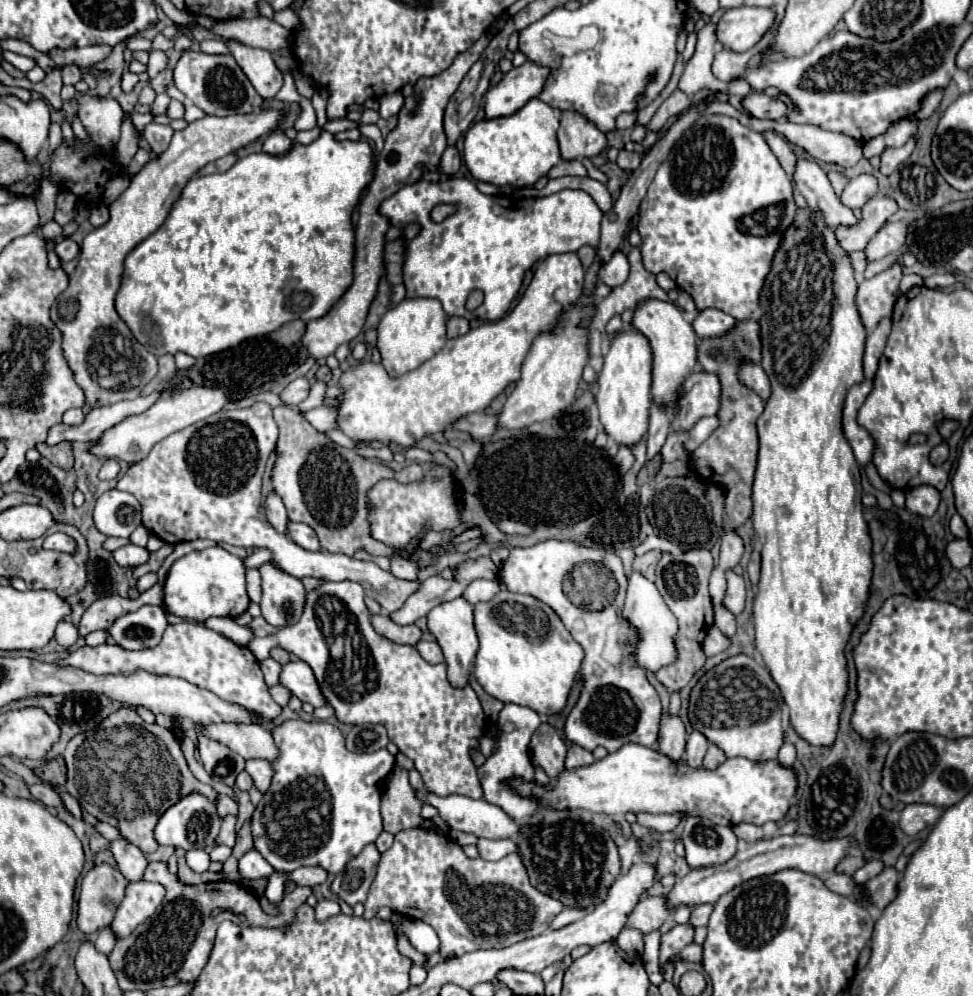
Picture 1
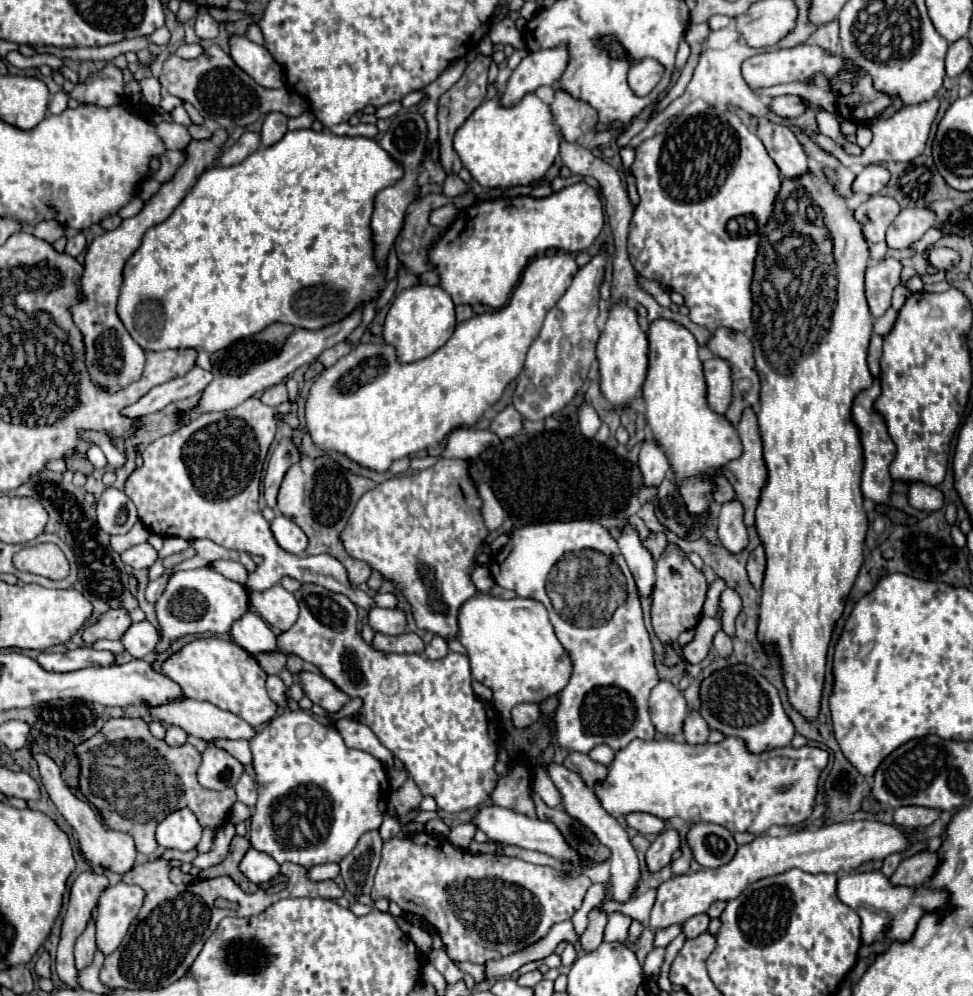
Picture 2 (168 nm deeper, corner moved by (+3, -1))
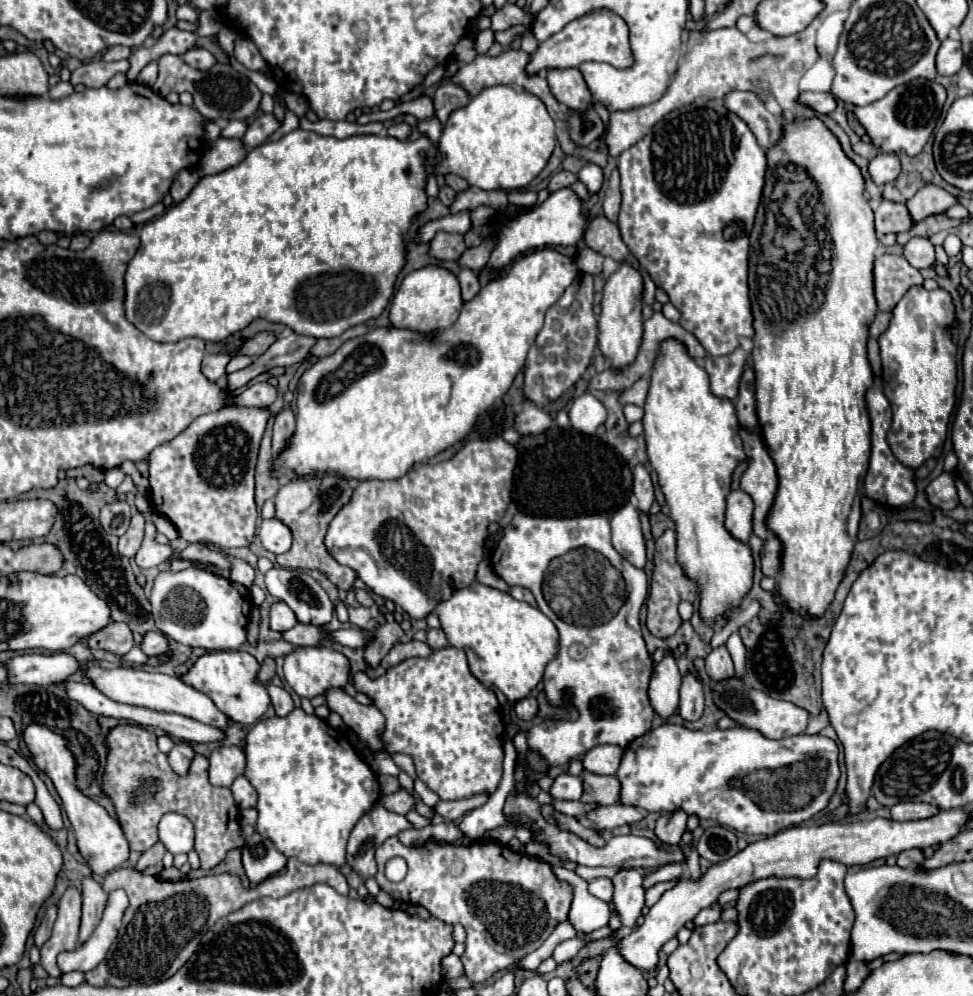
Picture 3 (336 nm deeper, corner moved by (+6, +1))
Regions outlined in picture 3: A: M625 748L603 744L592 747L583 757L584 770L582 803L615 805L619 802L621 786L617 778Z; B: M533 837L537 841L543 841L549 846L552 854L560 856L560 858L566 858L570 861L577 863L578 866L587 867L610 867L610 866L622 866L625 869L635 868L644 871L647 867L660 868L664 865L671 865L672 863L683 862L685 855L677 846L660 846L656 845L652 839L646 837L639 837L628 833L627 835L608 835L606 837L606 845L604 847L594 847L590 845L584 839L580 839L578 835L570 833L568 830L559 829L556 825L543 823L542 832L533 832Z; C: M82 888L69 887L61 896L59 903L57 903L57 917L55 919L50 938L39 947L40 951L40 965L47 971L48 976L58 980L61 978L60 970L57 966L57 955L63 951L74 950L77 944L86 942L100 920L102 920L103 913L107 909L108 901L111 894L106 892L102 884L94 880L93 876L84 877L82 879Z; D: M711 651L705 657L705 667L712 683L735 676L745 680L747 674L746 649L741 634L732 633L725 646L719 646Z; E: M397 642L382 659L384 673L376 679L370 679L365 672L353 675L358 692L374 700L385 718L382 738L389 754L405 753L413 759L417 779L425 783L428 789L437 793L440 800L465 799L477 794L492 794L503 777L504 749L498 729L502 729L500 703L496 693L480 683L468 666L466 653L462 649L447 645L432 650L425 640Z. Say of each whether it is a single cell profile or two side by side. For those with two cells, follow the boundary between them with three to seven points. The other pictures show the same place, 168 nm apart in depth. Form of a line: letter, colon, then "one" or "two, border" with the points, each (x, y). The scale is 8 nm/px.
A: two, border (584, 770), (589, 770), (596, 774), (616, 776)
B: one
C: two, border (80, 889), (80, 916), (79, 943)
D: two, border (725, 645), (731, 656), (735, 675)
E: two, border (433, 650), (425, 657), (405, 658), (384, 671)

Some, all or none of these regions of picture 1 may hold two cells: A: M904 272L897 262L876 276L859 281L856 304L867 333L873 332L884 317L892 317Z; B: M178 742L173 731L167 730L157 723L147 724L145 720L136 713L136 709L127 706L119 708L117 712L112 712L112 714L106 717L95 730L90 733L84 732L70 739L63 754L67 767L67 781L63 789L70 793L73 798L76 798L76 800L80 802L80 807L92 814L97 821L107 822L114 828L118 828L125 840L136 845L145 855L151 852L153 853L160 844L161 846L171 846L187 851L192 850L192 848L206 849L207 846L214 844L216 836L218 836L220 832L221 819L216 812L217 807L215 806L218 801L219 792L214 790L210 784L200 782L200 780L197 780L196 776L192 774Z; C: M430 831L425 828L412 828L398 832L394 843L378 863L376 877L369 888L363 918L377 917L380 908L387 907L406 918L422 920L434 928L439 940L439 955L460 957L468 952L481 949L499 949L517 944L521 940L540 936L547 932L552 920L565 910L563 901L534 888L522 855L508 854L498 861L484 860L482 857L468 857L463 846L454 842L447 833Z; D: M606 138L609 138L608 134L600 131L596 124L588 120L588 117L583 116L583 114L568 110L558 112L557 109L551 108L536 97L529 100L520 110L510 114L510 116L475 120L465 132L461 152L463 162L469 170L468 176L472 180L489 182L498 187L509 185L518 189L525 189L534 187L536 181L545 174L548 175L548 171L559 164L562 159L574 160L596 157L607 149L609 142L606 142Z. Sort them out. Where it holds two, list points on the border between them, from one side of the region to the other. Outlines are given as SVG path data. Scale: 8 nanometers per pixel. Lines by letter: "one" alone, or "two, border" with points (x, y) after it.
A: one
B: two, border (214, 805), (197, 791), (184, 795), (157, 820), (154, 826), (154, 838), (159, 844)
C: one
D: two, border (560, 112), (558, 115), (556, 138), (560, 155), (563, 158)

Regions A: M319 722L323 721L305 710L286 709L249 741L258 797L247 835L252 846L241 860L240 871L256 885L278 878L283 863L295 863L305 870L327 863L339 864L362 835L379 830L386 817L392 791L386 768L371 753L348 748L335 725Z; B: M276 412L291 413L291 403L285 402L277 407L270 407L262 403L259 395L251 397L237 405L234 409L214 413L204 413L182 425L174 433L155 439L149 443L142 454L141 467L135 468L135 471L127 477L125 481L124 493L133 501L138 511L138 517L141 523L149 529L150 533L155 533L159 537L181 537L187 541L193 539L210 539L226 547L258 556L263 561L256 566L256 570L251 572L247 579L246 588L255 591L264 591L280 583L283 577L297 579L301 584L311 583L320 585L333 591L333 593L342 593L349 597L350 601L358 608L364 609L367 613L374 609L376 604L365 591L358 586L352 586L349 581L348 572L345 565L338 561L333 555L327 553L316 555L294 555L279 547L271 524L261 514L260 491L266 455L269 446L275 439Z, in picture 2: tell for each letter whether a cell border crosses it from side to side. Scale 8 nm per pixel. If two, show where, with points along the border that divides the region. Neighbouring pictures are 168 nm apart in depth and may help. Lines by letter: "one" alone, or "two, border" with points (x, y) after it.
A: two, border (251, 846), (266, 852), (280, 863)
B: one

